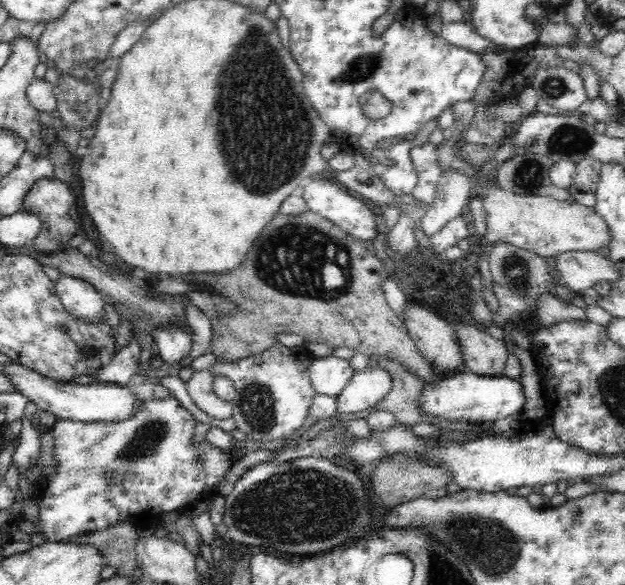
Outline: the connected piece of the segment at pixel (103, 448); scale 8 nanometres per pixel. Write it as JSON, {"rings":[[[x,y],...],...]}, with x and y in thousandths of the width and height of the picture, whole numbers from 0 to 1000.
{"rings":[[[246,682],[237,692],[227,685],[224,703],[214,703],[208,716],[186,723],[158,718],[154,723],[91,718],[85,726],[90,747],[90,788],[93,809],[80,822],[64,863],[64,894],[35,894],[32,904],[45,915],[67,911],[74,926],[107,925],[126,913],[170,906],[186,896],[208,894],[219,903],[251,897],[258,877],[283,874],[310,853],[341,851],[339,832],[363,810],[370,798],[366,776],[354,773],[341,759],[307,759],[312,720],[307,708],[280,682]]]}

